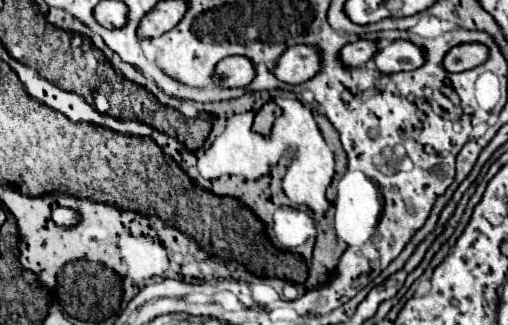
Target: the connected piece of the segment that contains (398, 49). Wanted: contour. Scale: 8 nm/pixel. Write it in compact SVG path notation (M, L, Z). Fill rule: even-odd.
M393 41L379 49L375 55L375 63L383 73L397 73L397 71L413 71L425 63L423 49L411 41Z

